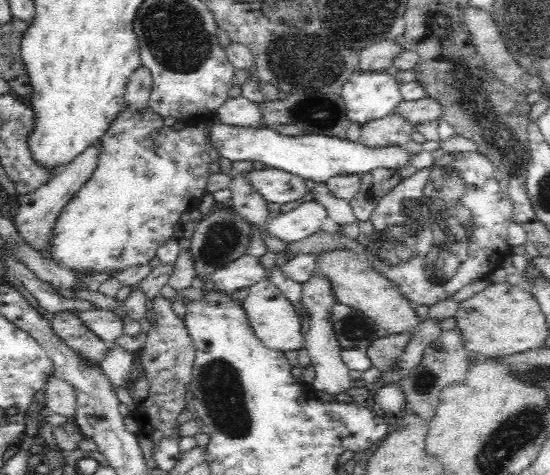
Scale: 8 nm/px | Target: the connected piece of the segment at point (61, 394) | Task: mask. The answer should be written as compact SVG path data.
M55 376L49 377L45 383L45 400L48 409L68 421L76 415L77 397L74 388L66 381Z

